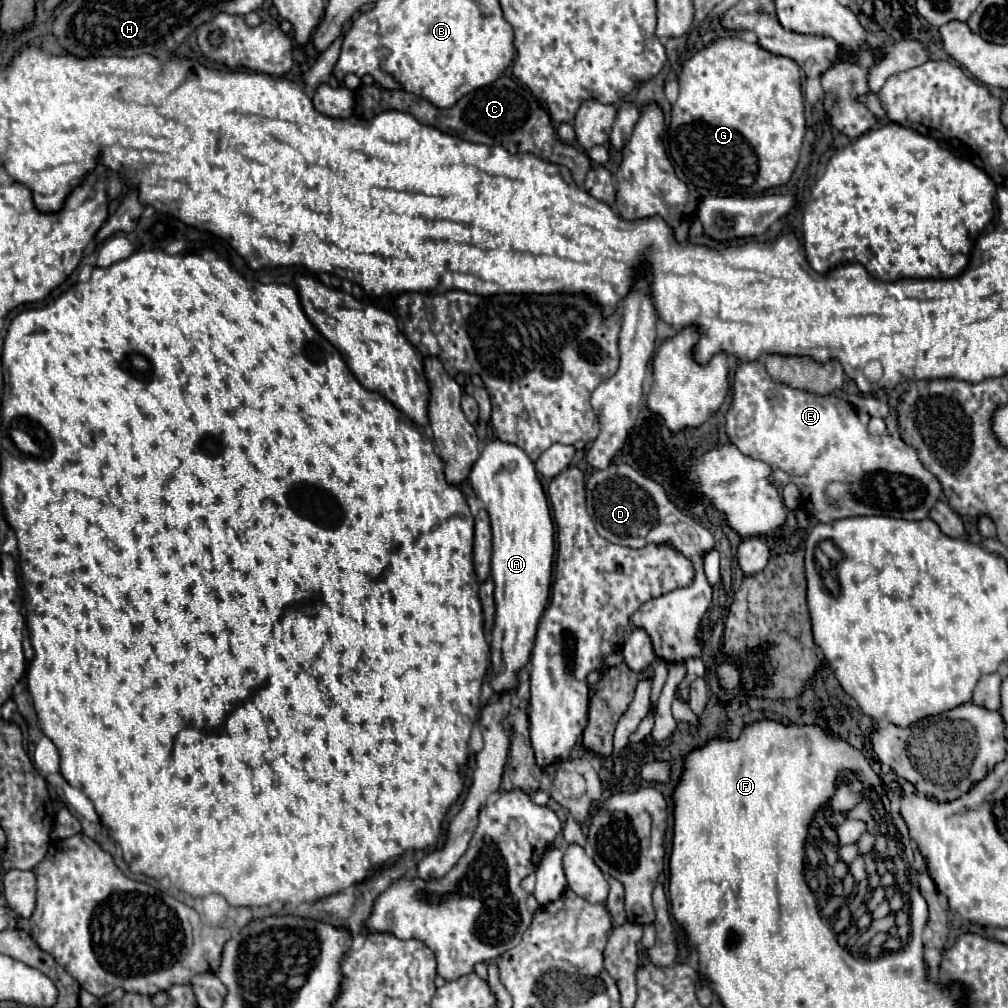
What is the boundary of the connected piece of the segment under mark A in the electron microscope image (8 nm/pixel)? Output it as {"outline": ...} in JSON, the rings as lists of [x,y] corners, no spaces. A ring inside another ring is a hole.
{"outline":[[[489,439],[475,461],[471,473],[469,473],[471,487],[475,495],[485,503],[485,509],[491,519],[493,529],[493,559],[491,559],[491,577],[495,581],[495,629],[493,629],[493,641],[491,641],[491,661],[493,661],[493,691],[513,691],[519,685],[519,671],[529,661],[533,639],[537,631],[539,617],[547,605],[549,599],[549,587],[551,587],[553,573],[553,553],[555,553],[555,529],[551,511],[547,505],[545,491],[541,487],[541,481],[537,477],[533,461],[525,455],[523,449],[519,449],[513,443],[505,443],[499,439]],[[515,463],[513,469],[509,465]]]}

